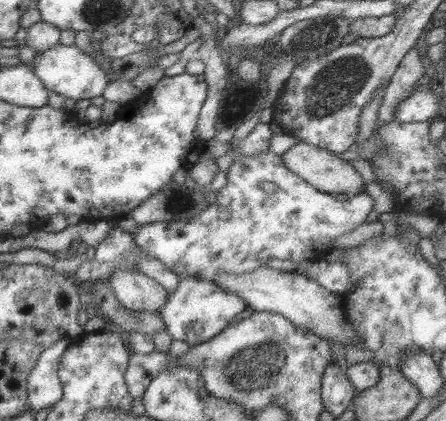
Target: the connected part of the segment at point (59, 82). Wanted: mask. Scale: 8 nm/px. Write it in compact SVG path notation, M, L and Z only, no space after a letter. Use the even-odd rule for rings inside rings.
M59 42L44 51L35 52L32 71L50 93L57 93L74 101L100 96L104 86L110 81L108 74L90 56L74 44L62 45Z

